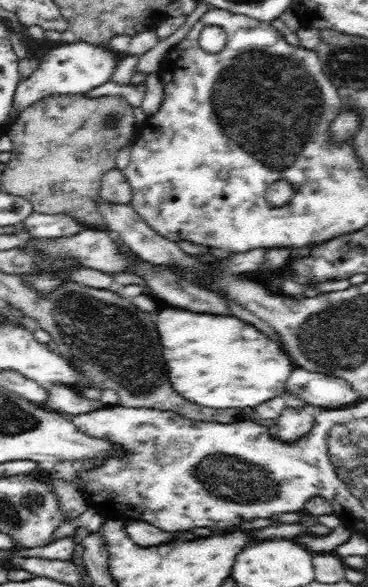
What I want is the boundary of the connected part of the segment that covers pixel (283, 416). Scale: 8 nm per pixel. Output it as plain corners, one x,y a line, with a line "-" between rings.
316,406
286,407
277,417
277,436
286,441
294,441
312,429
315,417
320,411

